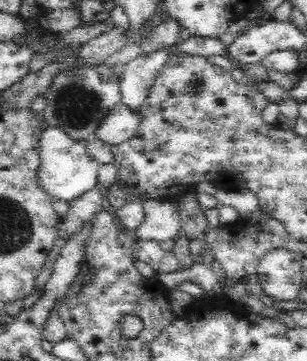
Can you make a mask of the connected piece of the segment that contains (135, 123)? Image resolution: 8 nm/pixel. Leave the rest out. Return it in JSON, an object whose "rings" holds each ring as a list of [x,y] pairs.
{"rings":[[[115,103],[103,116],[94,136],[109,147],[117,147],[135,136],[139,128],[138,113],[131,112],[123,103]]]}

